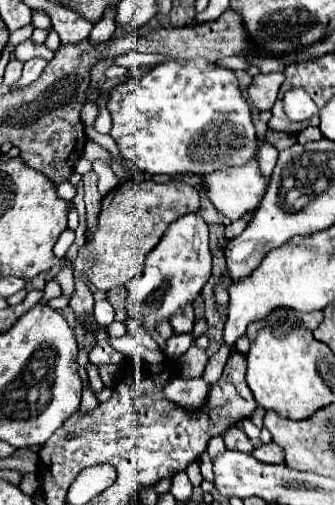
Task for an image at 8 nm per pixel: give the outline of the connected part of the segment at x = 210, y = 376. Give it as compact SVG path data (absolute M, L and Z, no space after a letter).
M222 344L222 348L218 350L218 354L208 360L206 370L204 370L204 376L202 376L204 382L208 382L208 386L214 386L214 384L220 380L222 370L224 370L224 364L226 364L226 360L228 360L228 356L230 356L230 350L232 350L232 348L226 348L226 346Z

